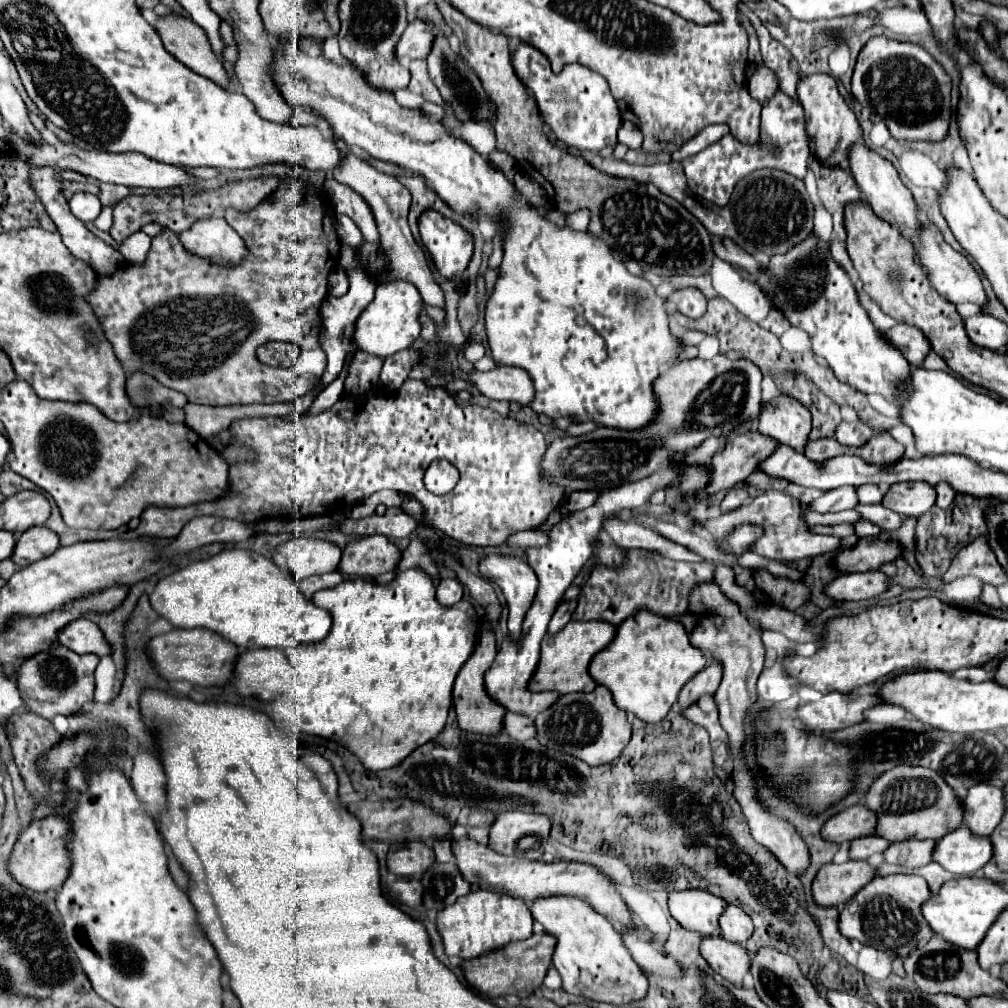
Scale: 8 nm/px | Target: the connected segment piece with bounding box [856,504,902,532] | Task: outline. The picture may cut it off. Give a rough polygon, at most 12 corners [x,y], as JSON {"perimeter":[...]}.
{"perimeter":[[880,504],[856,510],[884,532],[902,526],[902,516]]}

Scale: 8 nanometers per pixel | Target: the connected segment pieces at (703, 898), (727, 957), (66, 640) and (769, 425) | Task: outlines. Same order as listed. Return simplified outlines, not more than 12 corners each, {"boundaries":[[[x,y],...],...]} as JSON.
{"boundaries":[[[700,890],[670,892],[674,920],[700,936],[728,904]],[[722,936],[704,938],[700,954],[734,986],[750,970],[744,946]],[[74,620],[58,640],[78,654],[112,654],[92,620]],[[780,394],[760,410],[758,430],[802,448],[812,416]]]}

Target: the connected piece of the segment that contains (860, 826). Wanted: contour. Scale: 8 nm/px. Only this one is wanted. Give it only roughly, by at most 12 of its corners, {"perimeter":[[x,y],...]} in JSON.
{"perimeter":[[852,806],[830,818],[826,840],[850,842],[876,832],[876,812]]}

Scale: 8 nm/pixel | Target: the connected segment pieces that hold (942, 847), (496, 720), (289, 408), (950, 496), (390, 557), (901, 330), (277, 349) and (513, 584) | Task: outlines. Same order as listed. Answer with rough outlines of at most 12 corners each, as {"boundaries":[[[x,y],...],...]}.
{"boundaries":[[[966,826],[936,844],[934,862],[970,876],[994,856]],[[492,632],[454,682],[458,726],[478,734],[502,732],[506,708],[494,702],[484,674],[496,658]],[[315,394],[272,406],[186,404],[186,426],[208,440],[236,418],[306,410]],[[946,482],[936,484],[936,504],[948,508],[954,500],[954,490]],[[386,536],[344,548],[338,570],[374,578],[396,570],[402,552]],[[896,324],[884,336],[916,366],[932,352],[914,326]],[[268,342],[258,348],[258,360],[272,367],[292,366],[298,346]],[[490,554],[480,572],[508,602],[510,638],[538,590],[536,572],[518,556]]]}

